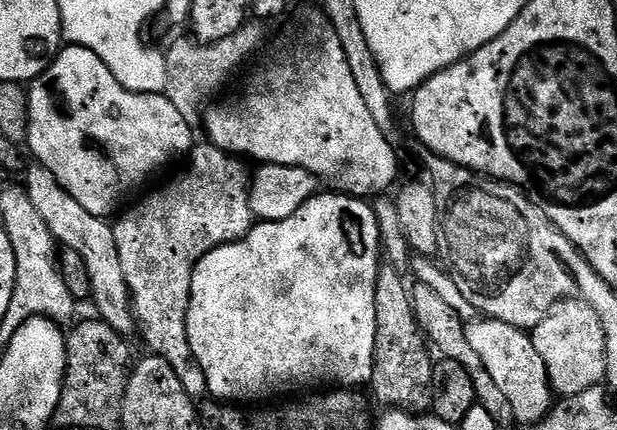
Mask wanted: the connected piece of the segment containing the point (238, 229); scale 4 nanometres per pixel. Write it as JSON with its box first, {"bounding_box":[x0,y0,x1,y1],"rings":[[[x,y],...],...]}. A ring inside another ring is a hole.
{"bounding_box":[113,141,256,401],"rings":[[[209,141],[201,143],[190,148],[190,168],[179,179],[152,192],[131,211],[123,210],[117,216],[118,223],[113,224],[116,253],[120,253],[120,269],[124,269],[140,335],[142,331],[142,339],[153,354],[176,369],[180,385],[195,401],[205,400],[208,392],[204,369],[188,345],[186,318],[192,273],[212,249],[244,238],[256,222],[250,208],[252,179],[248,171],[246,175],[247,164]]]}

